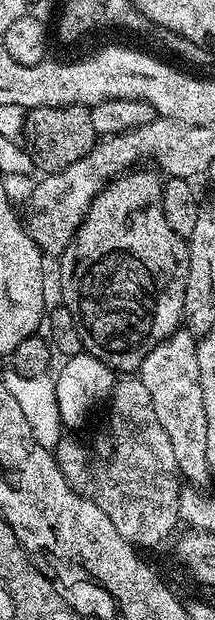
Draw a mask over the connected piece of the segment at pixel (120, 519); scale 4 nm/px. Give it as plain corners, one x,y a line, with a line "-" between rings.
122,377
115,382
113,394
108,400
110,407
110,416
106,419
106,428
95,437
91,443
81,443
78,439
70,439
64,437
58,442
56,448
56,458
60,469
64,473
64,477
68,481
68,485
72,485
72,489
76,489
76,493
80,493
84,497
88,497
88,501
92,501
92,505
97,505
99,509
104,509
104,514
110,518
112,525
116,525
120,537
124,537
128,542
133,543
139,549
145,547
154,547
157,543
162,543
174,531
174,526
179,526
180,516
178,514
178,498
184,490
184,480
178,474
178,466
176,465
176,453
172,453
172,441
168,441
168,433
164,433
164,425
160,425
160,420
156,418
156,409
152,409
152,396
148,394
148,389
144,389
141,378
138,377

